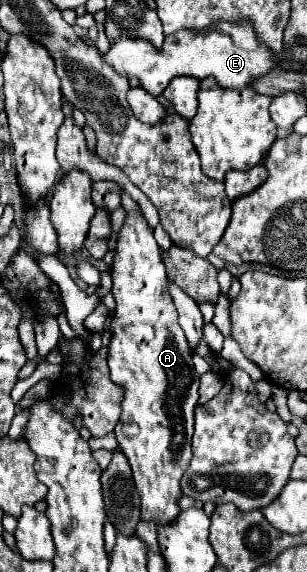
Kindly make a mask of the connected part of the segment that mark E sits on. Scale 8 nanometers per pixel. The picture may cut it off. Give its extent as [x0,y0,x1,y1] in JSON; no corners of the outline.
[104,22,276,96]

